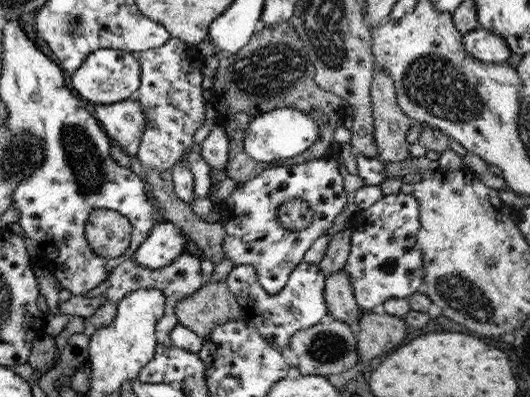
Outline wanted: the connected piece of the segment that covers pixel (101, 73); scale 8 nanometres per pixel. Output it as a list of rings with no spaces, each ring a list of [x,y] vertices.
[[[100,49],[88,55],[80,69],[69,75],[70,84],[81,99],[91,103],[109,105],[136,96],[140,90],[142,71],[135,54],[118,49]]]

